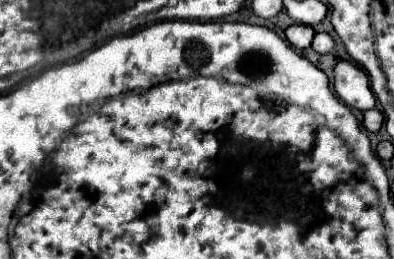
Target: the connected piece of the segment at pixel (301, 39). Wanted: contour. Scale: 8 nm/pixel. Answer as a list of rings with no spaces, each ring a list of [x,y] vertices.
[[[294,24],[290,28],[286,28],[286,38],[292,46],[304,50],[312,44],[312,38],[314,38],[314,30],[306,24]]]

